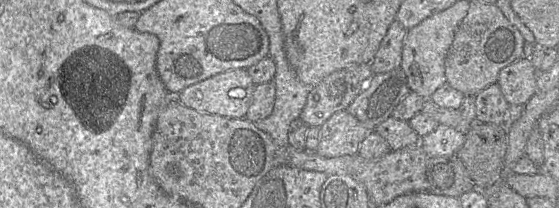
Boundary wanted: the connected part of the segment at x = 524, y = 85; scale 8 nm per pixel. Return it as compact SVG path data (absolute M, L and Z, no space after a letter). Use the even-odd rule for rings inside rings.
M528 57L502 68L497 84L509 105L525 106L537 91L538 71Z

